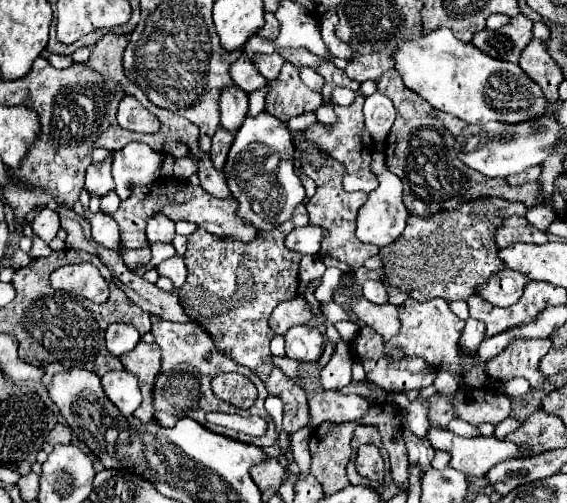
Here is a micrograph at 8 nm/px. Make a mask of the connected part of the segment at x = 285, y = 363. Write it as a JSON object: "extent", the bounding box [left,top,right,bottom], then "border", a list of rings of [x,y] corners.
{"extent":[273,356,299,378],"border":[[[273,356],[273,364],[275,366],[279,366],[283,372],[285,372],[285,376],[289,376],[289,378],[295,378],[297,376],[297,364],[299,362],[295,362],[295,360],[289,360],[287,356],[283,356],[283,358],[279,358],[279,356]]]}

